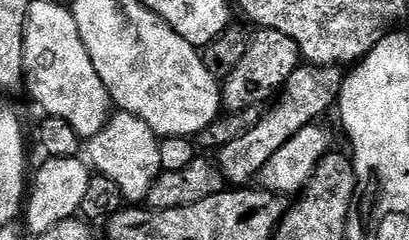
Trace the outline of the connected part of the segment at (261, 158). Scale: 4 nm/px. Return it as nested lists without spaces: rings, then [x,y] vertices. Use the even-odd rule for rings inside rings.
[[[301,63],[300,67],[294,70],[294,74],[286,78],[284,87],[279,89],[271,105],[273,108],[261,115],[254,130],[246,130],[242,138],[234,138],[234,142],[218,150],[220,156],[218,172],[222,180],[224,175],[224,180],[228,183],[225,185],[232,188],[251,185],[259,177],[262,166],[266,166],[266,162],[270,162],[270,157],[282,146],[286,146],[286,142],[290,142],[290,138],[294,138],[298,130],[317,123],[321,119],[319,116],[326,115],[331,108],[333,111],[340,99],[344,77],[345,73],[331,64]]]

